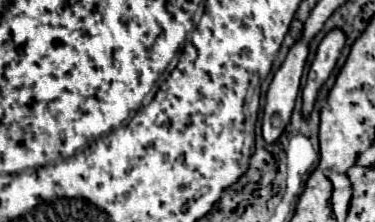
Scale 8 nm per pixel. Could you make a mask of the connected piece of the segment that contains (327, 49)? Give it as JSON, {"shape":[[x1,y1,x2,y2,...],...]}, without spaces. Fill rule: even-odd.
{"shape":[[334,29,330,31,318,51,316,51,316,57,312,61,312,67,310,67,310,73,308,73,308,83,304,87,304,115,308,115,312,111,312,105,314,105,314,99,322,87,322,83,328,79,328,75,332,73,338,57,340,57,340,51,344,47,344,41,346,41,346,35,340,31,340,29]]}

